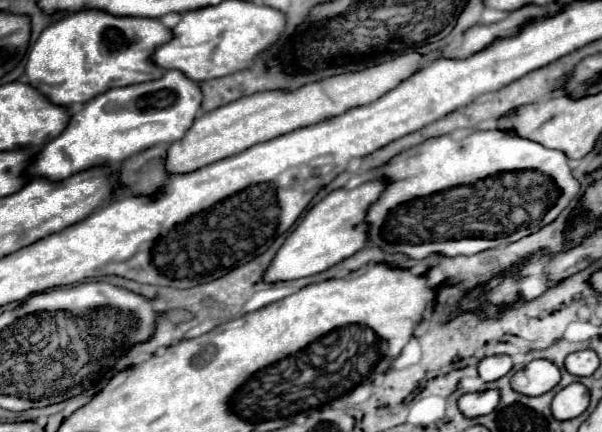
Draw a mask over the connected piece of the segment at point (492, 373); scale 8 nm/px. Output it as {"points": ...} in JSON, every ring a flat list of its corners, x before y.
{"points":[[493,355,493,357,485,357,479,363,479,377,483,381,495,381,501,379,503,375,507,375,513,367,513,361,509,355]]}

